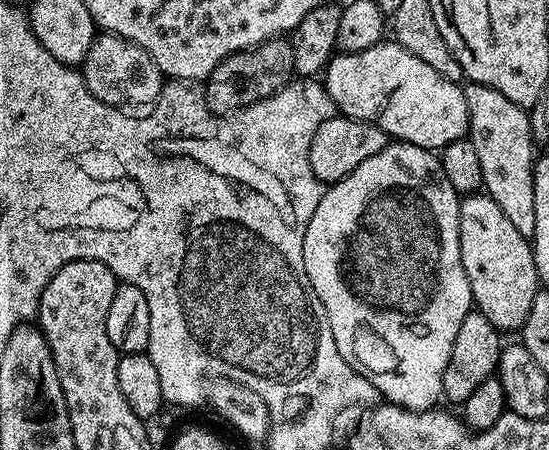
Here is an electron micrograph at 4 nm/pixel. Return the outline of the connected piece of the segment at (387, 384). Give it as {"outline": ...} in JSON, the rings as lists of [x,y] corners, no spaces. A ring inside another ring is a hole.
{"outline":[[[394,142],[378,150],[378,154],[366,158],[366,162],[361,162],[355,170],[350,170],[345,180],[339,180],[337,184],[325,187],[322,202],[318,202],[318,210],[314,210],[314,218],[310,218],[310,226],[306,226],[306,242],[302,246],[306,274],[310,278],[310,286],[314,286],[314,294],[318,294],[326,310],[330,330],[338,346],[338,354],[342,354],[344,361],[359,376],[365,376],[387,403],[396,404],[399,408],[423,412],[424,409],[441,403],[444,394],[442,374],[446,370],[446,362],[450,362],[450,350],[454,350],[454,338],[458,338],[462,318],[466,318],[466,314],[474,308],[470,282],[466,278],[460,253],[461,199],[461,193],[456,191],[450,178],[446,178],[446,170],[442,170],[440,157],[433,149]]]}

